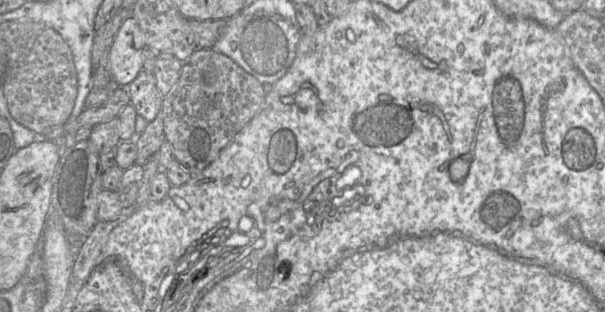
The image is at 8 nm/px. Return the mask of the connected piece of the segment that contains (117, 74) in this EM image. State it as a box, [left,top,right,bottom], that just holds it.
[109,16,144,88]

